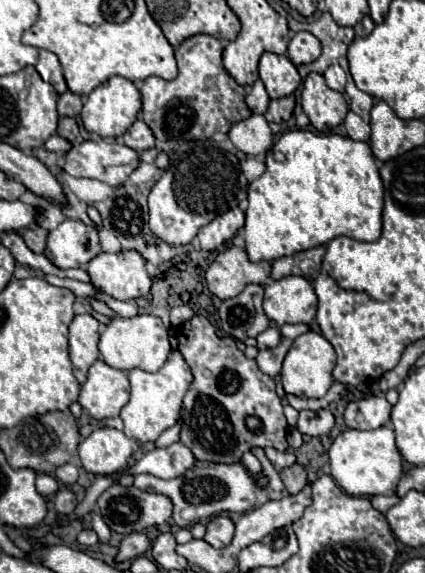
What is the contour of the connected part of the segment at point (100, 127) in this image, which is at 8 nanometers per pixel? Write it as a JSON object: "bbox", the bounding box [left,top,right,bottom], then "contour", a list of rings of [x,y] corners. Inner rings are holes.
{"bbox":[80,76,142,138],"contour":[[[112,76],[110,80],[100,84],[92,94],[88,94],[80,116],[88,132],[96,132],[102,138],[118,138],[136,120],[140,110],[142,110],[142,102],[140,102],[140,92],[136,90],[136,86],[122,76]]]}

